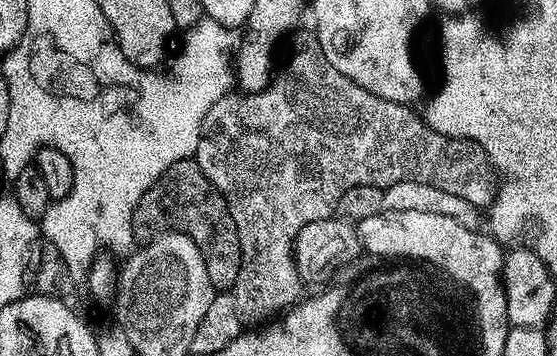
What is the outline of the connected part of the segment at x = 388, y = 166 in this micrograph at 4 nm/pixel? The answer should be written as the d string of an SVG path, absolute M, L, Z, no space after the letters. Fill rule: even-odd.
M300 29L290 39L290 42L292 41L291 46L295 51L288 56L287 63L284 66L282 63L274 71L270 84L264 90L226 94L224 98L217 100L217 104L213 104L213 108L209 108L209 112L205 112L197 152L193 159L203 169L207 179L221 192L221 196L227 202L229 212L235 221L237 236L241 244L241 256L243 257L241 268L243 271L239 273L239 279L233 293L237 300L237 312L243 317L244 323L247 324L266 323L268 320L274 319L280 312L286 311L300 301L299 286L301 287L301 279L295 267L293 253L295 237L301 232L301 228L305 228L305 224L313 224L313 220L325 220L332 217L335 214L337 200L341 200L341 192L346 192L357 184L369 184L370 186L386 188L398 182L413 180L417 184L433 184L433 188L453 192L453 196L461 196L461 200L469 200L469 204L487 208L495 199L497 189L497 171L492 166L491 161L487 159L486 152L477 143L466 142L464 138L447 138L441 132L429 128L416 111L415 114L411 111L414 109L410 105L394 102L393 100L381 100L381 96L373 96L373 92L365 92L365 88L361 88L361 84L353 84L353 80L349 80L349 76L341 76L341 72L337 72L337 68L333 68L333 64L329 64L329 60L325 60L325 52L321 52L319 38L314 29L302 30Z

